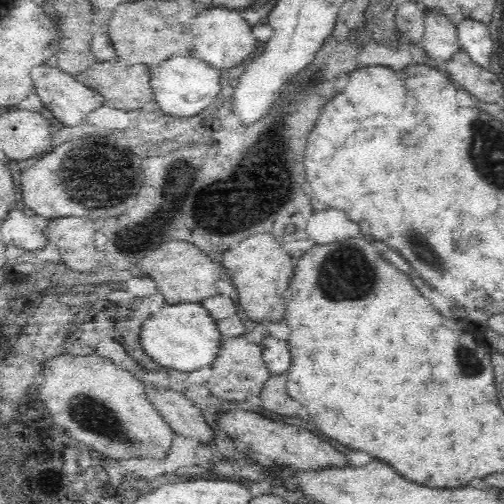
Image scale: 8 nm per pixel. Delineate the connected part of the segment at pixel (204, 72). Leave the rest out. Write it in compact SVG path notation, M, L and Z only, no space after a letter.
M176 56L152 68L152 88L156 102L166 114L175 117L196 116L212 105L220 94L220 70L210 68L206 62L196 58Z

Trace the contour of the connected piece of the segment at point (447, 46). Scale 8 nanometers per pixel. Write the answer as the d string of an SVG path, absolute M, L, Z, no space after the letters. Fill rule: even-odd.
M436 9L426 11L426 28L420 45L425 50L429 60L449 61L461 51L458 40L457 26L445 14Z

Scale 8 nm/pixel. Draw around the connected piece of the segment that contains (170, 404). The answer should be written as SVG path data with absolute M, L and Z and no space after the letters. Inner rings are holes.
M158 387L158 390L148 392L147 398L178 437L196 438L202 445L212 440L215 430L205 422L199 408L183 393Z

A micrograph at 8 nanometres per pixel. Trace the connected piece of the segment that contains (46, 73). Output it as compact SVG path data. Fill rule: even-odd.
M36 66L32 80L44 106L65 126L82 124L90 112L104 105L102 94L58 68Z

